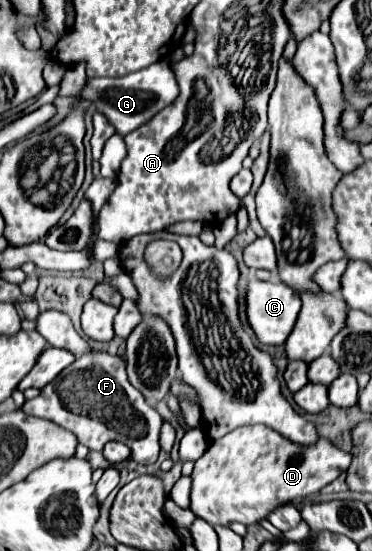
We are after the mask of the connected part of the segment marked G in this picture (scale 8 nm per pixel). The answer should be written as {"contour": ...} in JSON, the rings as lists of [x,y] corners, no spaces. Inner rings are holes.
{"contour":[[[165,59],[157,61],[155,65],[151,65],[147,69],[125,75],[125,77],[89,79],[87,87],[81,93],[81,97],[93,101],[95,109],[101,111],[115,125],[115,131],[121,137],[129,135],[131,131],[139,129],[143,123],[153,119],[155,113],[159,113],[163,107],[167,107],[171,101],[175,101],[177,95],[179,95],[179,85],[177,85],[175,73],[171,71],[171,65]]]}

